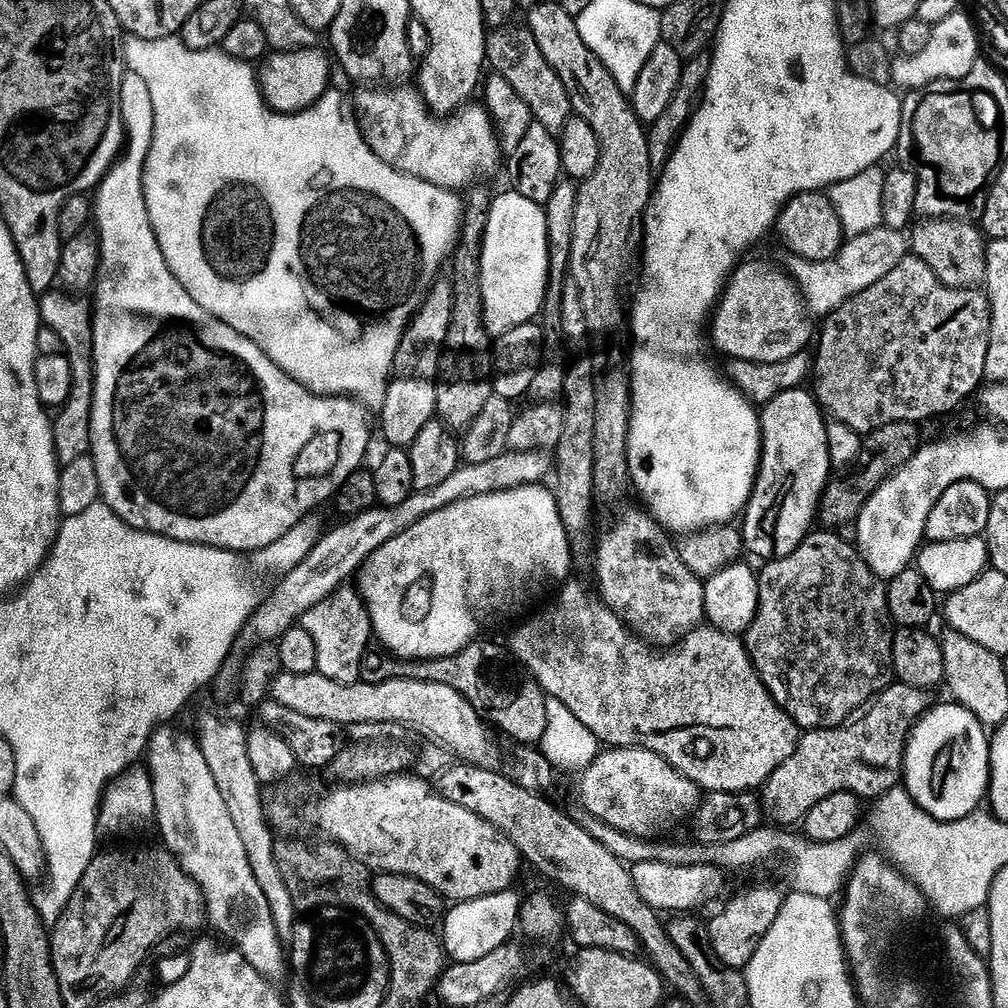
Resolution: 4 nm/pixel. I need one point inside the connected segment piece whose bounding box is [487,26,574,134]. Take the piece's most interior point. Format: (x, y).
(514, 54)

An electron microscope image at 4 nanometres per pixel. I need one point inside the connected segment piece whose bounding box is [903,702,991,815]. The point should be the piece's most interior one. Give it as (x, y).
(949, 735)

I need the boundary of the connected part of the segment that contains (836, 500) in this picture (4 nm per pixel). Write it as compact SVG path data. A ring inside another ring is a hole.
M898 422L890 426L882 426L877 432L863 441L864 448L868 451L868 461L864 469L857 476L844 474L841 480L833 479L824 492L824 499L820 501L818 520L825 529L840 530L843 524L851 525L860 517L860 511L866 506L881 486L888 481L895 472L900 472L916 457L922 447L920 440L920 424ZM824 523L824 524L823 524Z

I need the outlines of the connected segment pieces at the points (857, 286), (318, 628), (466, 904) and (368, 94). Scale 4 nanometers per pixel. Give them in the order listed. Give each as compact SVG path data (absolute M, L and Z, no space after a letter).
M881 226L864 235L853 235L834 260L816 264L813 260L793 259L790 275L799 284L809 309L817 317L827 318L852 296L862 294L862 290L874 286L874 282L882 282L882 278L898 267L909 252L910 240L903 231Z
M355 587L340 588L333 596L326 597L321 604L315 604L306 615L299 618L298 624L299 627L306 630L306 634L310 634L310 638L314 638L314 644L318 646L317 673L340 684L361 683L364 658L370 652L368 643L373 643L374 633L372 631L372 619L368 613L368 608L364 605L364 598Z
M515 891L499 892L494 896L483 896L477 900L461 900L453 903L447 911L443 921L444 934L442 933L442 943L447 955L457 964L472 963L476 959L486 958L487 955L494 955L501 951L500 948L515 933L520 919L521 897L515 896Z
M364 86L356 96L354 112L358 117L360 131L364 133L372 152L378 154L382 162L386 162L397 172L417 176L419 180L430 182L442 190L461 190L460 188L468 184L480 184L483 180L492 180L499 174L504 152L500 149L497 125L483 103L469 103L455 114L441 118L429 108L419 87L404 87L408 86Z

